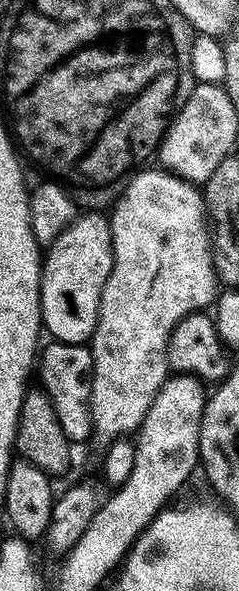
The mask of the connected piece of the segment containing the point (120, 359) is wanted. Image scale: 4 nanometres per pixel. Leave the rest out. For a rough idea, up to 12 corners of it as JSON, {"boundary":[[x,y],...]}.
{"boundary":[[127,179],[90,339],[92,428],[137,433],[218,297],[203,193]]}

